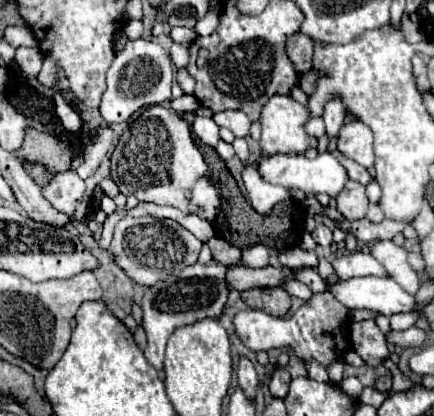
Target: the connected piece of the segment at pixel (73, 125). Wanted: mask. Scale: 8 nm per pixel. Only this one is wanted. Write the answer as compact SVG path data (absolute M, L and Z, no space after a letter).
M56 91L53 95L54 102L56 102L56 116L62 120L62 126L68 130L68 132L82 132L82 118L66 104L66 101L61 92Z

